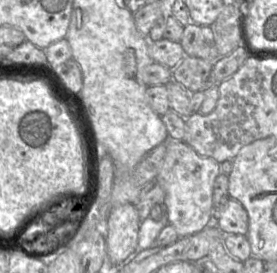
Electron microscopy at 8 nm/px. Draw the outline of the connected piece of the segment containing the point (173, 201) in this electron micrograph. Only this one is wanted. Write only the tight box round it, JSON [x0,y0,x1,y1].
[155,136,220,238]

